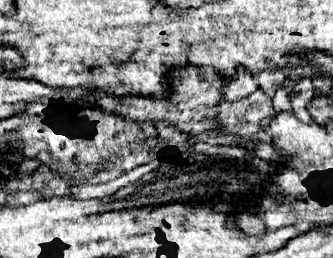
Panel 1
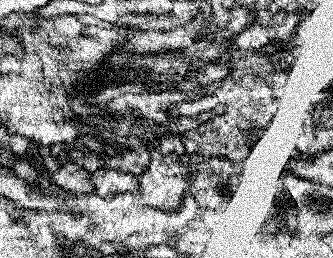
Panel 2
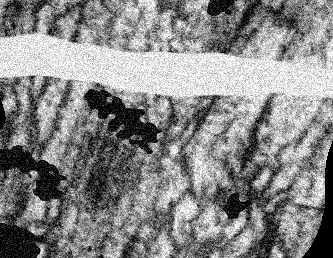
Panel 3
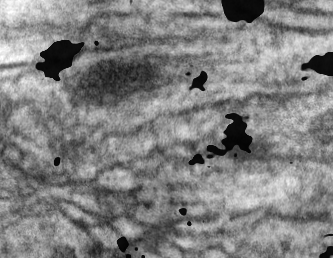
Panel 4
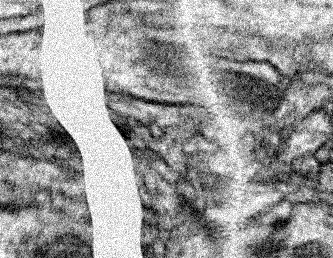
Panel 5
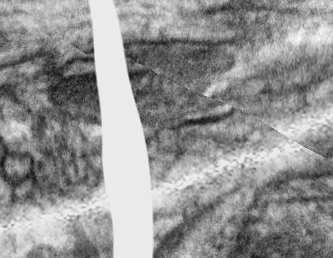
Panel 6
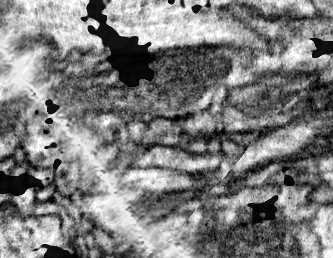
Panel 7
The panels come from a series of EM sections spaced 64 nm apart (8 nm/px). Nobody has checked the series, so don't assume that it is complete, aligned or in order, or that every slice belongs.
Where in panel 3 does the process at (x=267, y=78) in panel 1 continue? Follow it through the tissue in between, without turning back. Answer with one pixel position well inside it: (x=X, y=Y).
(x=160, y=251)

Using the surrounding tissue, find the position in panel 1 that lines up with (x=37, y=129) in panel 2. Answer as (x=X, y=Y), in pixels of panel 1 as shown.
(x=298, y=128)

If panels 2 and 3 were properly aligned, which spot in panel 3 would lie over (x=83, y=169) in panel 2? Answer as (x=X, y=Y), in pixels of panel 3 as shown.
(x=153, y=247)

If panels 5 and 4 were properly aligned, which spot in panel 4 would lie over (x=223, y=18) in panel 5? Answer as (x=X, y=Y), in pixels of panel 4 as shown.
(x=119, y=6)

